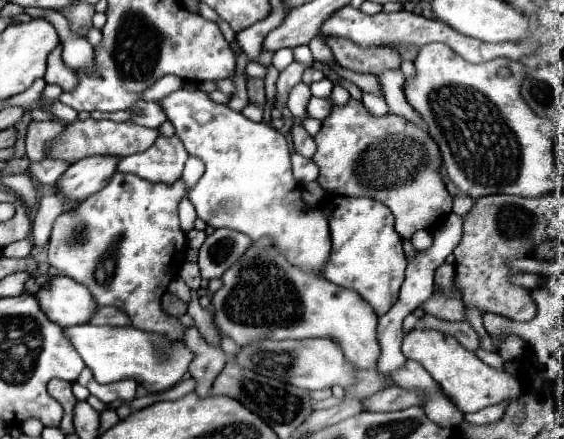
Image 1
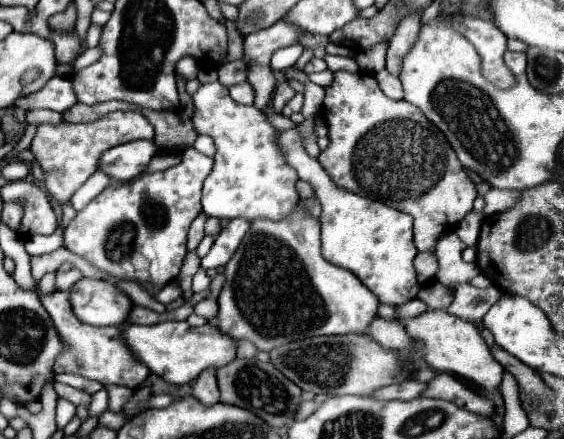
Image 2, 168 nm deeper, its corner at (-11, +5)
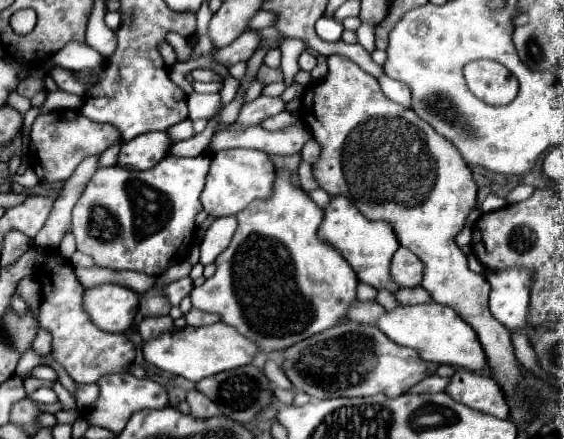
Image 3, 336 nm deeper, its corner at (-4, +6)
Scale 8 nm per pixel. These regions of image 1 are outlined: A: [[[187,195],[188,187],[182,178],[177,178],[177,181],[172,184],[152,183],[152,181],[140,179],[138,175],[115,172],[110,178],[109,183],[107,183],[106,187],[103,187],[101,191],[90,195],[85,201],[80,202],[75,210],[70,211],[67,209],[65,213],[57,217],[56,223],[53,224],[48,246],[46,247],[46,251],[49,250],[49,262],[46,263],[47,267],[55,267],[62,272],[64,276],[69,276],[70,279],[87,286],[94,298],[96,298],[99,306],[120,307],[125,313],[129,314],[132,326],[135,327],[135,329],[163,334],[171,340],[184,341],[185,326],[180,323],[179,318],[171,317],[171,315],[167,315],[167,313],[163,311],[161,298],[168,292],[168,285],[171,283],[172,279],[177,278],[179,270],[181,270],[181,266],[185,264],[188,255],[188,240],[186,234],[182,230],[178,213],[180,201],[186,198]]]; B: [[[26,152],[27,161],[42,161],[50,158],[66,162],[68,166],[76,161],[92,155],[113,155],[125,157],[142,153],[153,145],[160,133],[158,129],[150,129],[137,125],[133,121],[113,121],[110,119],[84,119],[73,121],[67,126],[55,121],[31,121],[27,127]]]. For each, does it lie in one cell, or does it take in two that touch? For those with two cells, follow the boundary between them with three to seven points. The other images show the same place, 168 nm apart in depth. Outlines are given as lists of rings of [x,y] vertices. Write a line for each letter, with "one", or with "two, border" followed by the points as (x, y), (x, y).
A: one
B: two, border (65, 126), (45, 146), (45, 153), (48, 157)

